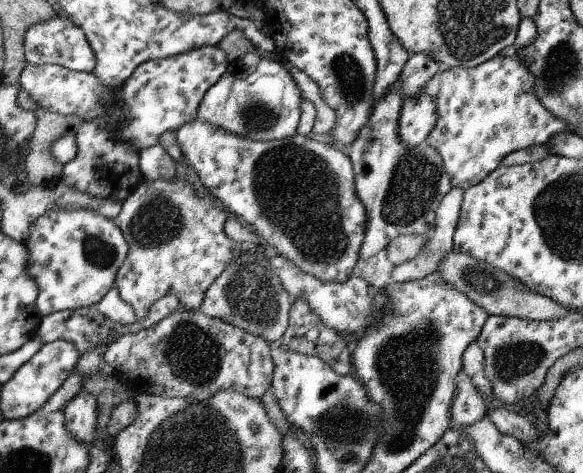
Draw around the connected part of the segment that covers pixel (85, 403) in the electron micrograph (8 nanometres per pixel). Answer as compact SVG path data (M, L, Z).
M83 390L67 406L67 427L84 444L94 445L98 427L98 396Z

